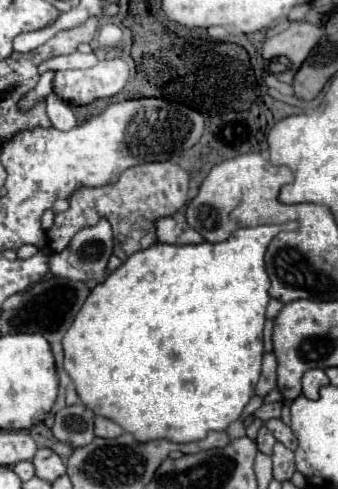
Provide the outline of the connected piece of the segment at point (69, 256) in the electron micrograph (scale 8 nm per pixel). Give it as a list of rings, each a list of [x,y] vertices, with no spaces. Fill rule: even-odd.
[[[103,219],[93,227],[85,227],[81,229],[71,243],[67,245],[65,251],[61,253],[53,253],[49,259],[49,271],[57,277],[63,279],[71,279],[71,281],[93,281],[93,283],[101,283],[107,277],[107,261],[111,257],[113,251],[113,233],[111,233],[111,225]]]

